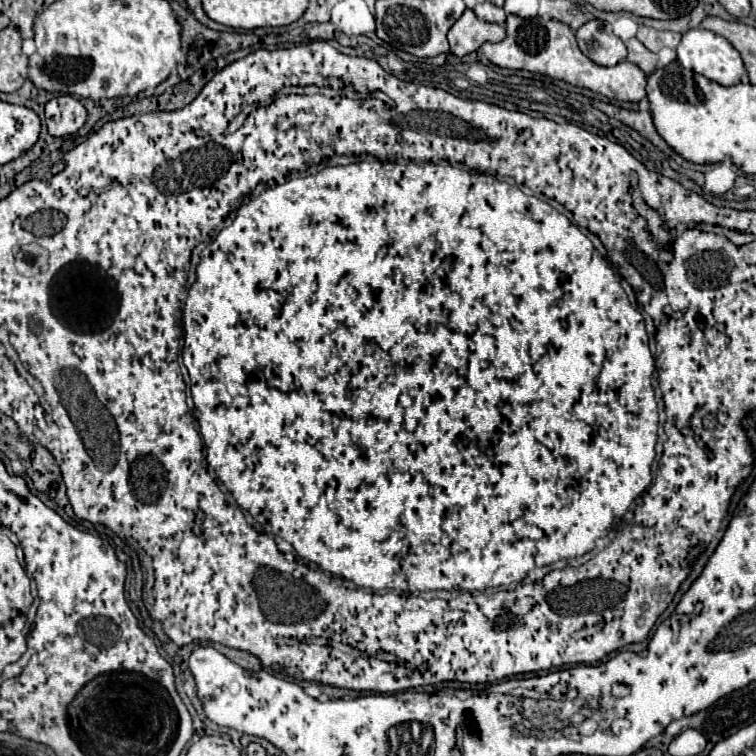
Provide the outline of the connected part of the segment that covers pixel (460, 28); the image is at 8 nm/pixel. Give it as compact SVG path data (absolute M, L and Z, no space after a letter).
M465 10L463 16L451 26L447 38L455 56L467 56L475 52L483 42L503 42L505 28L479 20L473 10Z

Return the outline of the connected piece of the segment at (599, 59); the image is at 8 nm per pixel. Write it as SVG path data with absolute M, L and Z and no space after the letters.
M591 20L583 24L577 32L577 42L581 52L601 66L615 66L627 56L623 40L611 32L611 24L603 20Z

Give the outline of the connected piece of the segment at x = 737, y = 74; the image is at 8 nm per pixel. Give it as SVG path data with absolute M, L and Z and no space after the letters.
M705 28L685 32L677 46L677 56L683 66L689 66L721 86L737 84L745 72L743 60L731 42Z

